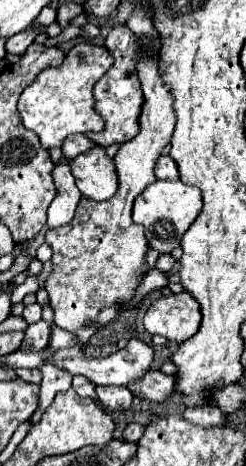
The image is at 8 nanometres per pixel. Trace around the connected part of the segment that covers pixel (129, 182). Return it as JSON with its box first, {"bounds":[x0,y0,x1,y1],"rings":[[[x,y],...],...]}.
{"bounds":[44,55,176,333],"rings":[[[144,55],[136,59],[136,73],[144,91],[144,107],[140,113],[138,135],[122,143],[118,155],[114,157],[120,175],[120,187],[116,195],[100,203],[82,196],[74,219],[68,225],[48,229],[44,237],[44,241],[52,247],[54,271],[46,281],[46,291],[54,311],[54,323],[70,333],[90,325],[106,305],[118,303],[122,305],[122,311],[126,311],[134,289],[142,281],[148,241],[144,227],[134,225],[132,221],[132,203],[148,183],[156,181],[154,165],[162,147],[170,143],[176,115],[172,109],[172,93],[162,81],[162,71],[156,57]]]}

